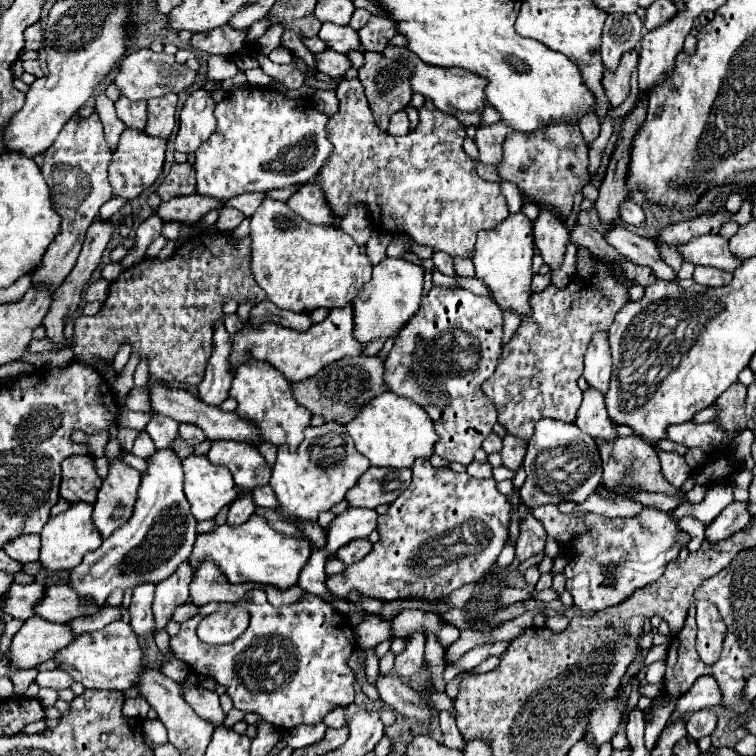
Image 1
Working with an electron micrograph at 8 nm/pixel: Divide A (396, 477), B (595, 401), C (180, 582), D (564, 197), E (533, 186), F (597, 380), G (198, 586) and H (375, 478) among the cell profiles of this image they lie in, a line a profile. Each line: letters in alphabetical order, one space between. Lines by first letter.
A H
B
C
D E
F
G

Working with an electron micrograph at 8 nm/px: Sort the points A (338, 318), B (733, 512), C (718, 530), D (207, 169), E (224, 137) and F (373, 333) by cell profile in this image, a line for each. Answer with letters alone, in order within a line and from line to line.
A
B C
D E
F

